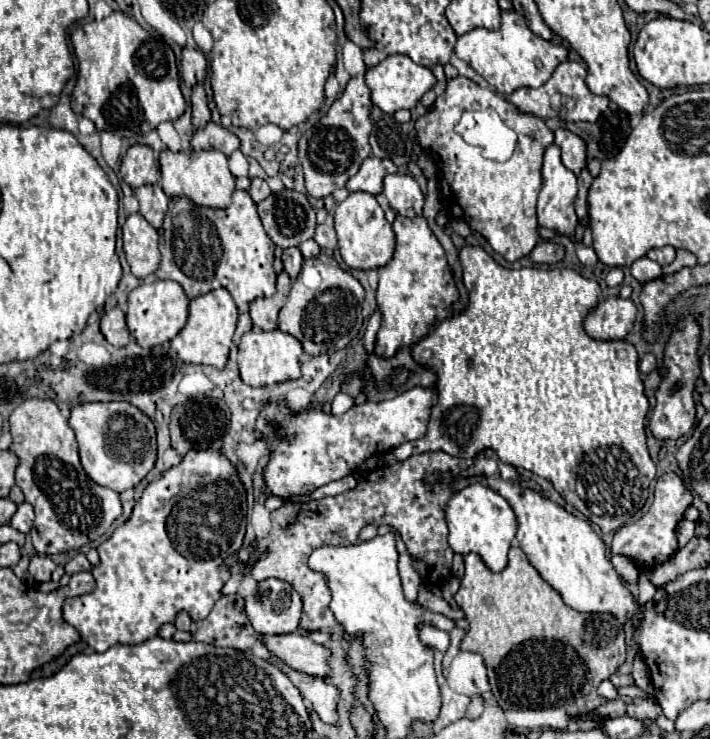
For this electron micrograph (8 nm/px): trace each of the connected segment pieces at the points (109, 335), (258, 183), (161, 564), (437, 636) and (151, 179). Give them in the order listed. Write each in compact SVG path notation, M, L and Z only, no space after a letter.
M112 308L102 316L100 330L112 346L126 346L130 340L130 332L126 328L126 316L120 308Z
M254 178L252 186L248 188L248 192L250 192L250 196L252 196L254 202L262 202L264 198L268 198L272 194L270 188L268 188L268 184L266 184L266 180L262 180L262 178Z
M220 450L188 452L180 464L164 470L160 478L146 486L130 520L118 526L114 534L98 546L100 564L92 570L96 590L66 600L66 622L72 624L82 634L82 640L96 652L106 652L114 644L142 644L154 638L158 628L166 622L174 622L174 616L180 610L186 610L194 622L204 620L220 598L220 588L230 578L230 572L228 568L222 568L222 562L242 546L246 530L244 516L246 490L234 464Z
M422 624L422 628L418 628L418 636L422 640L422 644L430 646L430 648L438 648L440 652L446 652L450 640L448 640L448 632L442 632L438 628L434 628L432 624Z
M136 144L124 154L120 174L130 188L156 184L160 180L160 164L148 146Z

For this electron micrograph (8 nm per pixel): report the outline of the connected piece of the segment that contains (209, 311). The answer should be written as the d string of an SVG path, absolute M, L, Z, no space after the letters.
M226 288L212 290L208 294L202 294L194 300L190 300L190 316L186 326L180 330L180 334L170 342L170 348L178 354L178 358L186 364L210 364L216 368L224 368L232 344L232 336L238 322L238 308L234 304L234 298Z

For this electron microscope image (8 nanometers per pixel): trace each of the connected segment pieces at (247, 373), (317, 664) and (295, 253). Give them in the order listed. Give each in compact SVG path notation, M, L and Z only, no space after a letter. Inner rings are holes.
M252 328L246 332L238 344L238 366L240 366L240 378L248 386L268 386L268 384L278 384L278 382L288 382L288 380L298 380L300 378L300 356L302 356L302 344L282 332L282 330L272 330L264 332L260 328Z
M274 634L262 638L272 654L276 654L280 660L284 660L294 670L302 670L312 676L328 676L330 674L330 656L332 652L312 642L308 636L300 634Z
M286 248L284 254L282 254L282 264L284 264L284 270L288 272L290 280L294 282L300 268L302 268L302 254L298 248Z

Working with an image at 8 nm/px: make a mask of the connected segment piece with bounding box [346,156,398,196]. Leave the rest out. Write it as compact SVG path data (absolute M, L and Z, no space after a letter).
M366 158L362 162L362 168L356 176L352 176L346 184L350 192L368 192L368 194L380 194L382 192L382 180L388 174L396 174L398 168L392 160L380 160L380 158Z

